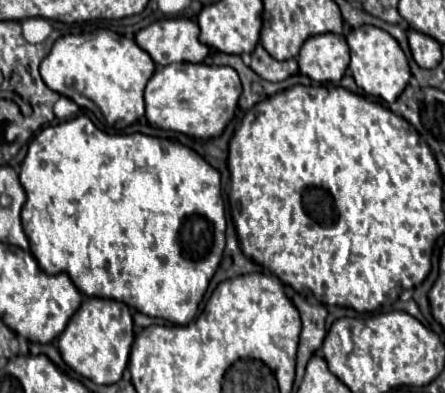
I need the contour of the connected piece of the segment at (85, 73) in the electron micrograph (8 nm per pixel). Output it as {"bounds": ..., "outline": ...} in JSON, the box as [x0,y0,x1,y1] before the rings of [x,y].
{"bounds":[41,28,155,128],"outline":[[[107,28],[89,34],[61,36],[41,62],[41,78],[51,90],[65,94],[65,88],[75,88],[101,108],[109,126],[121,128],[133,124],[145,114],[143,90],[153,70],[155,62],[145,50],[141,50],[133,40]]]}

